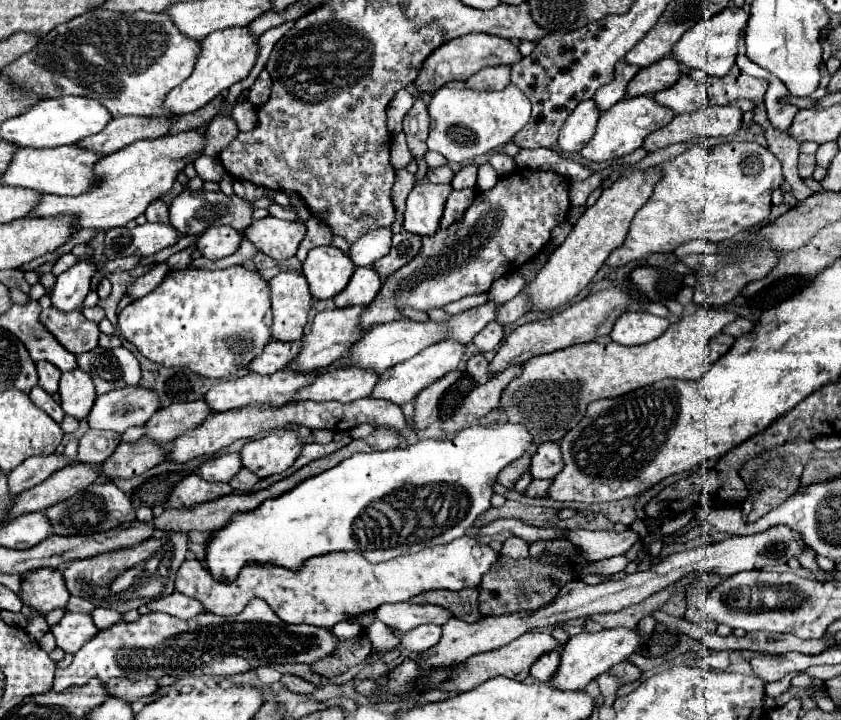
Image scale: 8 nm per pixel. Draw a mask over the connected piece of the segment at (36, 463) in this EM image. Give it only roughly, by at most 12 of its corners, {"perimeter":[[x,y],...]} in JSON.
{"perimeter":[[60,454],[32,456],[8,474],[10,494],[66,466]]}

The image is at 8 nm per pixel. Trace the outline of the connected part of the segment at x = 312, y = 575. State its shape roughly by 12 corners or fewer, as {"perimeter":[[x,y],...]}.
{"perimeter":[[472,536],[380,564],[358,552],[230,584],[194,559],[174,586],[234,616],[262,598],[332,630],[426,590],[474,588],[498,554]]}

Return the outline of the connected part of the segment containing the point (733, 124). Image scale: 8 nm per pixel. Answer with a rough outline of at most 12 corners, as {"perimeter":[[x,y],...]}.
{"perimeter":[[702,106],[648,134],[654,152],[698,136],[730,136],[736,106]]}

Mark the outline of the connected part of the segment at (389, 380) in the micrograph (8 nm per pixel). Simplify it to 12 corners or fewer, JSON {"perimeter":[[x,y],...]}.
{"perimeter":[[442,340],[388,368],[372,396],[402,404],[458,370],[464,344]]}

